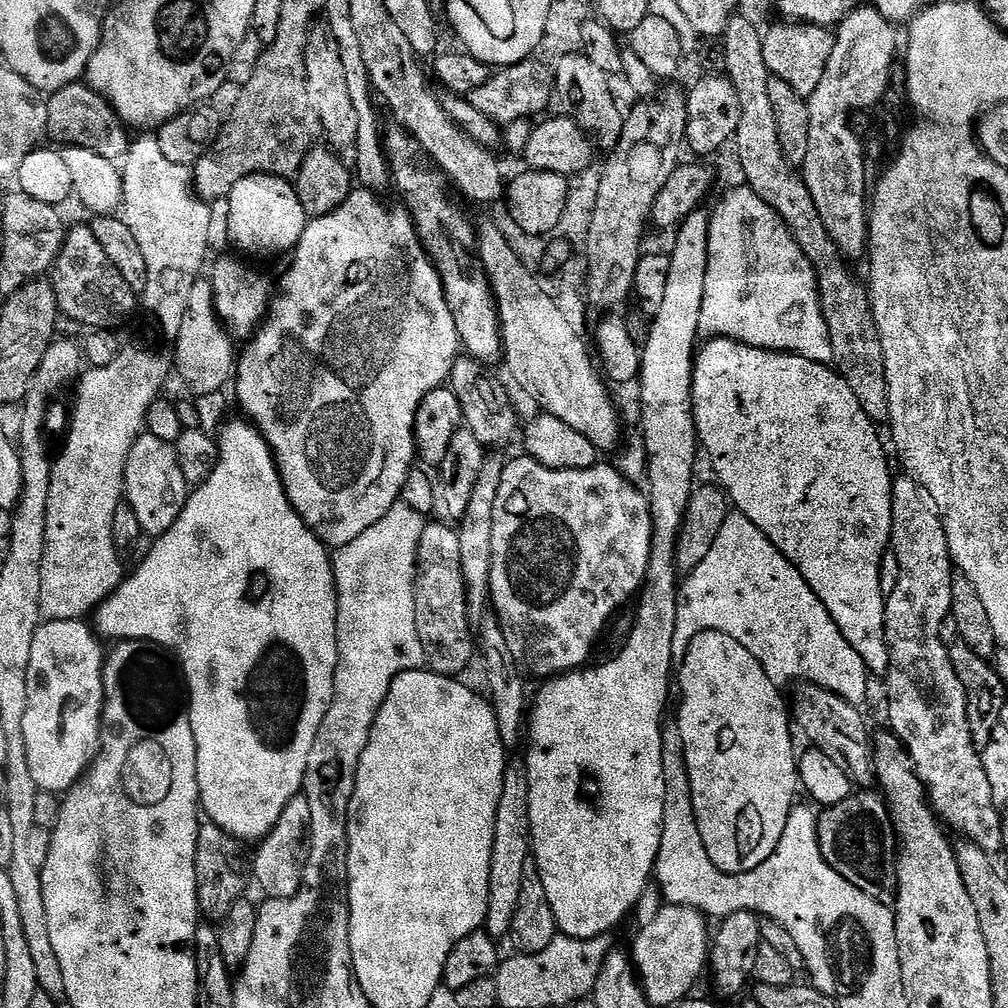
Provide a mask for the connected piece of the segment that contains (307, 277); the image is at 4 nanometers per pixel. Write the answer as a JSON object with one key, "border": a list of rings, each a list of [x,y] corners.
{"border":[[[356,186],[346,202],[342,202],[342,206],[325,216],[309,219],[302,238],[291,253],[292,265],[285,270],[280,284],[278,280],[268,315],[245,343],[249,344],[245,346],[244,352],[242,348],[234,369],[236,400],[245,412],[241,413],[263,434],[268,449],[276,459],[276,468],[280,471],[280,481],[284,483],[288,501],[308,524],[312,533],[332,550],[354,542],[358,534],[363,534],[365,530],[370,530],[370,526],[382,522],[382,518],[386,518],[389,510],[401,499],[407,476],[414,469],[414,461],[418,456],[414,434],[418,406],[422,398],[430,394],[430,390],[441,387],[447,381],[457,356],[462,352],[460,335],[454,326],[454,314],[450,314],[450,306],[446,302],[440,271],[424,249],[412,215],[403,206],[391,208],[380,200],[382,199],[377,193]]]}

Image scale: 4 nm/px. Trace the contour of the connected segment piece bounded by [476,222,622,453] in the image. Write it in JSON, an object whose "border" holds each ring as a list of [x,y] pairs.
{"border":[[[495,223],[479,225],[476,233],[476,254],[480,267],[488,275],[492,295],[496,297],[496,309],[500,315],[500,340],[504,344],[502,364],[508,367],[513,382],[540,407],[537,409],[541,413],[566,422],[566,426],[574,426],[574,430],[578,430],[578,434],[586,434],[586,438],[590,438],[592,445],[601,453],[610,451],[612,447],[615,449],[622,440],[620,416],[616,413],[615,402],[608,397],[609,385],[602,379],[593,355],[588,354],[588,348],[584,345],[585,337],[574,332],[553,299],[541,289],[535,271],[524,265],[510,250],[509,243]]]}

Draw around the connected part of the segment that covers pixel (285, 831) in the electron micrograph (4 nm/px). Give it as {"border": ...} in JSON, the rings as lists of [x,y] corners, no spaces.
{"border":[[[302,794],[286,802],[286,808],[282,810],[281,817],[278,818],[267,836],[255,845],[256,857],[250,860],[250,872],[256,875],[256,880],[260,883],[260,888],[265,893],[265,897],[273,900],[293,899],[299,893],[304,883],[304,862],[308,855],[308,831],[310,831],[310,802]]]}

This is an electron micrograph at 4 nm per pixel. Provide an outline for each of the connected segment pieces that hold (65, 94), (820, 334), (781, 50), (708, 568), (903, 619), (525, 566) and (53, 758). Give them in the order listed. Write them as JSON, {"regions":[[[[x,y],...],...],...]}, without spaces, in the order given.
{"regions":[[[[77,82],[60,88],[47,97],[49,137],[57,140],[60,146],[82,146],[94,150],[94,154],[102,154],[102,158],[116,162],[127,156],[130,143],[130,132],[120,121],[118,114],[87,83]]],[[[747,186],[726,193],[710,215],[706,294],[702,294],[702,318],[698,318],[701,337],[737,340],[755,348],[769,348],[771,352],[795,352],[819,364],[831,365],[830,330],[820,305],[816,275],[783,218]]],[[[779,22],[769,32],[763,33],[762,58],[766,58],[769,77],[786,82],[794,90],[794,94],[805,98],[818,90],[818,82],[822,82],[822,74],[826,74],[826,62],[830,62],[830,54],[834,54],[835,35],[829,29],[820,28],[817,24],[803,22]]],[[[730,514],[726,522],[722,522],[722,530],[718,530],[710,554],[706,554],[696,569],[683,577],[676,601],[678,614],[674,618],[673,661],[683,660],[692,639],[709,628],[730,634],[730,638],[742,642],[742,646],[758,658],[762,670],[766,670],[766,678],[777,686],[793,682],[816,684],[857,706],[863,705],[867,698],[870,673],[866,662],[862,662],[854,646],[842,638],[842,630],[838,630],[834,618],[830,618],[830,610],[822,606],[818,594],[810,590],[806,578],[802,578],[800,571],[781,554],[774,542],[770,542],[770,538],[766,538],[766,534],[762,534],[762,530],[758,530],[758,526],[754,526],[754,522],[750,522],[750,518]]],[[[900,474],[893,479],[892,482],[892,543],[890,550],[898,558],[898,586],[894,586],[894,590],[886,597],[884,601],[884,617],[886,618],[886,638],[888,639],[888,649],[890,650],[890,666],[886,683],[888,683],[888,724],[892,735],[899,738],[901,744],[904,745],[908,756],[912,760],[913,766],[916,768],[918,778],[924,783],[928,793],[929,801],[939,819],[945,825],[948,824],[956,832],[961,832],[963,839],[970,844],[977,844],[983,852],[996,854],[1000,847],[1005,847],[1006,841],[1002,838],[1002,819],[1001,809],[994,802],[994,794],[990,790],[990,781],[986,778],[986,770],[982,770],[982,758],[980,757],[980,748],[972,740],[972,731],[970,730],[970,722],[968,721],[968,692],[964,688],[962,682],[958,682],[958,674],[954,674],[954,666],[948,657],[949,645],[942,642],[940,637],[940,623],[942,618],[946,618],[952,610],[952,599],[950,598],[950,586],[952,585],[952,577],[954,575],[954,565],[952,555],[948,549],[948,539],[946,538],[946,530],[944,523],[940,517],[938,506],[934,502],[934,498],[930,498],[930,494],[926,490],[926,486],[922,486],[914,477],[907,474]]],[[[521,455],[521,460],[509,459],[504,466],[502,486],[498,486],[498,498],[494,502],[494,554],[490,566],[490,597],[494,615],[500,621],[502,634],[506,634],[506,643],[510,645],[508,653],[514,662],[525,673],[533,672],[536,676],[552,678],[557,674],[579,670],[589,663],[588,655],[596,644],[596,639],[604,632],[608,619],[631,598],[641,591],[646,570],[650,566],[650,542],[652,541],[652,515],[648,509],[648,498],[643,491],[640,492],[633,481],[628,480],[620,473],[619,468],[611,463],[598,462],[593,468],[582,470],[558,470],[547,468],[531,456]]],[[[83,619],[79,620],[44,620],[41,623],[40,628],[34,634],[34,646],[30,646],[30,670],[26,670],[26,719],[22,722],[22,734],[26,738],[26,762],[30,766],[30,775],[34,778],[37,789],[41,792],[55,792],[57,794],[63,794],[88,771],[89,764],[92,763],[100,746],[100,722],[104,719],[104,661],[106,659],[106,648],[103,648],[101,637],[94,631],[91,623],[85,622]]]]}

